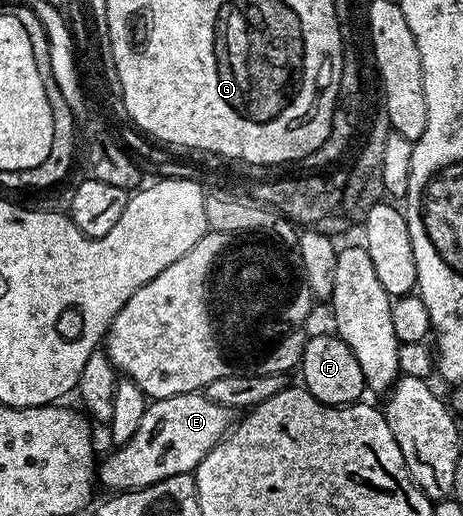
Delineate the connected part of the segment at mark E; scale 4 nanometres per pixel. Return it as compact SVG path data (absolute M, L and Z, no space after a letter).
M203 392L174 394L170 398L152 400L142 423L130 442L119 445L108 457L103 457L98 468L98 480L113 493L131 492L151 484L174 478L178 474L195 473L197 466L218 446L218 442L228 435L233 427L233 409L210 402Z

